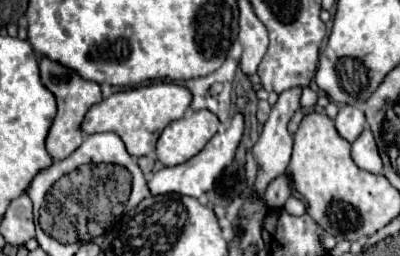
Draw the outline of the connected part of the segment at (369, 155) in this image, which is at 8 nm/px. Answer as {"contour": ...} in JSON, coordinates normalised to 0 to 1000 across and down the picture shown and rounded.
{"contour":[[[913,500],[903,516],[903,531],[883,555],[883,586],[878,586],[878,609],[883,609],[883,633],[918,664],[918,672],[933,672],[933,680],[953,680],[958,664],[958,641],[953,641],[953,609],[948,609],[948,586],[943,586],[943,563],[938,563],[938,539],[928,523],[923,500]]]}

